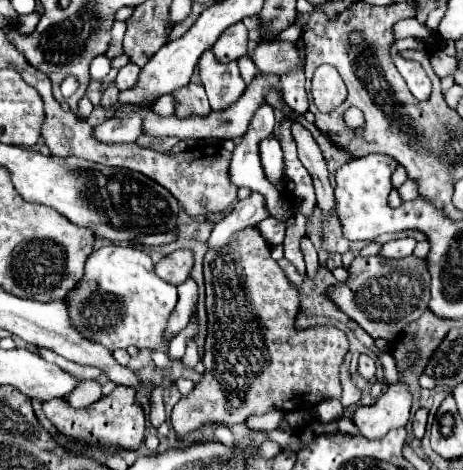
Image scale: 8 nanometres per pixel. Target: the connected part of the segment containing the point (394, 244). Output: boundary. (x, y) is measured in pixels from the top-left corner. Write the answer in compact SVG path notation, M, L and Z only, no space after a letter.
M396 239L396 241L388 241L386 245L382 245L380 249L380 257L382 259L404 259L404 257L410 257L412 251L416 247L416 241L414 239Z

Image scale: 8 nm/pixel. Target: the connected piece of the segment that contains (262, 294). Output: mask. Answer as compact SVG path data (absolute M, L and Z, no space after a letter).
M248 227L246 231L240 231L238 235L234 235L234 239L230 241L230 245L222 247L222 251L208 251L204 257L204 279L206 279L206 311L208 311L208 337L206 337L206 351L202 355L202 363L206 367L202 381L194 387L194 391L186 397L180 399L174 409L172 409L172 429L176 431L178 437L186 437L194 431L198 431L204 425L216 423L216 425L236 425L236 423L244 423L246 417L254 415L254 413L262 413L268 411L272 407L278 407L282 411L300 411L300 409L312 409L314 405L318 405L324 399L330 397L340 397L342 389L340 389L340 381L338 381L338 367L348 351L348 339L346 333L336 329L336 327L316 327L316 329L306 329L302 333L294 331L294 321L298 315L298 289L286 279L284 271L278 267L278 263L270 257L270 245L262 239L262 235L254 229Z

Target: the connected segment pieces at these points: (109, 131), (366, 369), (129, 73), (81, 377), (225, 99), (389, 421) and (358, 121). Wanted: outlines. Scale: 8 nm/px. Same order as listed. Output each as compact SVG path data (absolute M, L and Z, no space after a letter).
M126 115L122 119L106 119L94 127L94 137L102 143L134 143L142 135L142 121L138 115Z
M360 355L360 361L358 361L358 373L360 373L366 381L370 381L370 379L374 379L374 371L376 371L376 367L374 367L372 357L370 357L370 355Z
M128 63L126 67L122 67L118 71L118 77L116 77L116 87L120 91L126 91L130 87L134 87L138 83L138 75L140 75L140 67L134 67L134 63Z
M36 347L36 353L44 359L44 361L50 361L54 365L58 365L60 369L64 369L66 373L70 373L76 381L86 381L86 379L98 379L102 375L102 371L98 367L88 367L88 365L80 365L80 363L72 363L56 353L52 353L50 349L44 349L44 347Z
M208 49L200 57L198 69L200 69L200 79L208 93L212 109L228 107L246 89L246 83L238 69L238 61L222 63L214 57L212 49Z
M398 381L374 405L360 405L354 411L354 425L362 437L374 441L382 439L390 429L402 427L408 421L412 395Z
M348 109L346 115L344 115L344 121L346 121L352 129L356 129L356 127L362 127L364 115L362 115L362 111L358 111L358 109Z

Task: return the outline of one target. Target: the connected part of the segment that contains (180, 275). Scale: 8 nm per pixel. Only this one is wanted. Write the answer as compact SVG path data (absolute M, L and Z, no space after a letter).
M178 249L172 255L168 255L156 263L156 275L178 287L188 279L192 263L194 263L192 253L186 249Z

